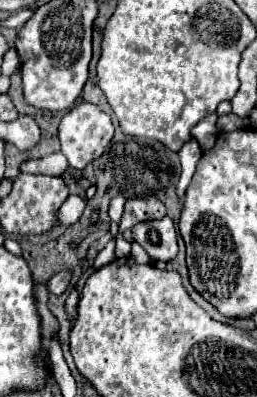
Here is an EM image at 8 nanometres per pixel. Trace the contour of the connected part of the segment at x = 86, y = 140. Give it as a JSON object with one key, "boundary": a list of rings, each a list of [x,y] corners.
{"boundary":[[[81,102],[75,108],[71,108],[61,124],[59,124],[59,142],[61,142],[61,152],[65,154],[65,158],[69,160],[69,166],[75,170],[83,170],[89,162],[97,160],[105,148],[109,146],[111,138],[113,138],[113,122],[109,118],[109,114],[105,114],[103,110],[99,110],[95,104],[89,102]]]}

